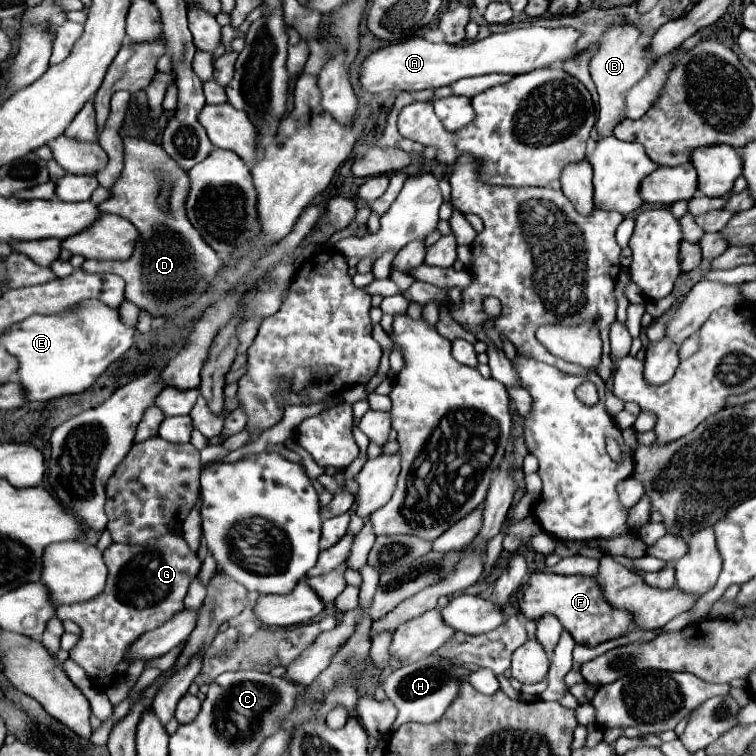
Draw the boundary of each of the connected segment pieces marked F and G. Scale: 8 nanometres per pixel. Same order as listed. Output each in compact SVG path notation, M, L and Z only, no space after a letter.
M533 572L519 590L519 608L529 620L539 620L543 614L555 614L563 624L563 628L571 632L575 642L591 644L591 646L619 638L635 626L631 612L613 608L605 600L599 582L591 576L581 576L581 574L563 576L563 574Z
M167 532L141 546L115 542L103 552L103 558L109 568L105 590L93 600L63 604L57 610L59 620L71 620L81 626L83 634L69 658L85 668L87 676L99 686L107 686L115 678L115 666L123 660L123 650L139 634L155 630L183 610L189 582L201 568L197 554L189 550L181 532Z

